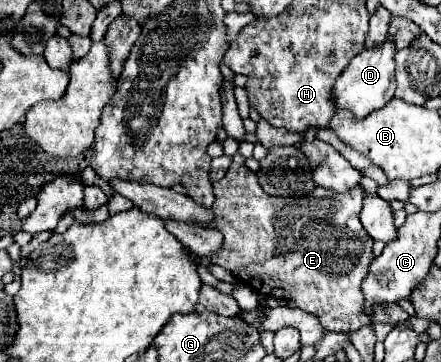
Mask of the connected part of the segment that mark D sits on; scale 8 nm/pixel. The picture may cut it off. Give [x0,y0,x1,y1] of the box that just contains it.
[335,41,395,119]

